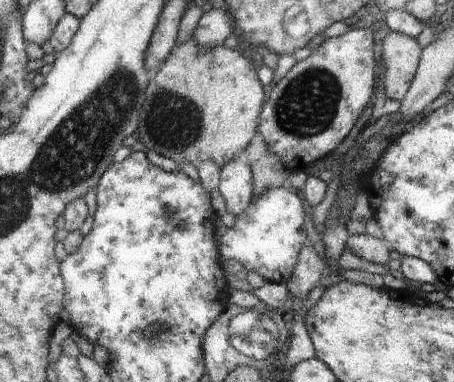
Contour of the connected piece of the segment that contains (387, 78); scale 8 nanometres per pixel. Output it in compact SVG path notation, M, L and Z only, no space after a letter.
M389 30L383 39L382 52L386 67L382 82L386 96L401 102L417 74L421 46L413 37Z

